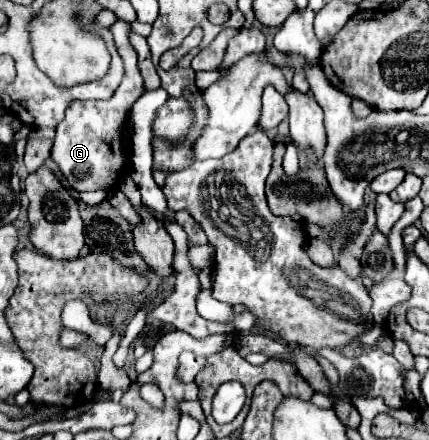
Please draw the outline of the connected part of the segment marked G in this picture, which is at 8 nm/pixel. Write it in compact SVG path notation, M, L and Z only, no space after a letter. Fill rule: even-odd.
M116 20L110 26L110 32L114 36L118 54L126 68L122 84L116 88L110 100L73 101L66 110L66 118L56 128L56 138L52 146L52 160L58 164L66 182L76 192L108 190L112 184L118 182L114 178L120 178L120 176L114 176L114 174L120 174L118 170L120 168L126 170L126 166L130 164L132 144L130 144L130 132L128 132L128 114L132 110L132 104L146 92L142 84L144 82L142 74L138 70L136 50L132 50L128 42L130 26L122 20ZM124 126L126 126L126 134L124 134ZM124 146L126 146L126 154L124 154Z

